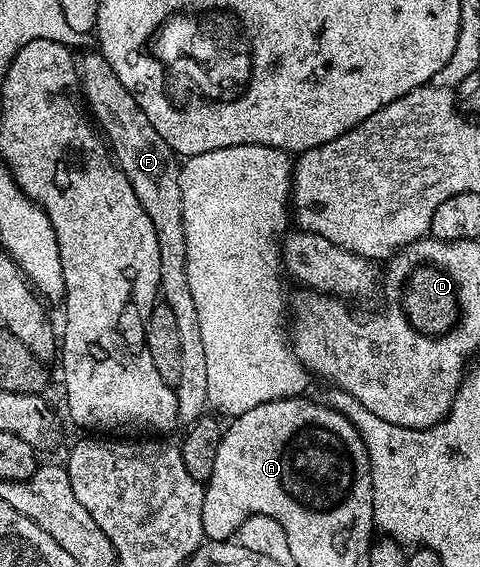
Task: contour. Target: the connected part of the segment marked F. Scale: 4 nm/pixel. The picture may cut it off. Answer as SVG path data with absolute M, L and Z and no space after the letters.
M91 48L87 54L79 53L76 61L78 63L78 85L81 97L96 123L97 129L104 135L112 157L118 167L128 176L132 188L136 192L136 200L148 212L148 220L152 220L152 228L156 228L156 244L160 244L160 291L161 301L168 308L172 308L176 316L176 328L180 335L180 380L174 387L174 395L178 401L178 420L182 424L191 424L201 418L208 410L208 364L204 361L204 336L200 328L200 320L203 315L198 311L198 302L194 299L194 290L190 287L190 274L186 271L186 265L190 262L190 246L186 243L186 230L188 223L184 220L184 200L180 192L180 180L178 171L180 169L179 155L152 128L148 116L144 116L144 108L136 104L132 92L120 84L120 76L112 72L112 64L97 49Z

